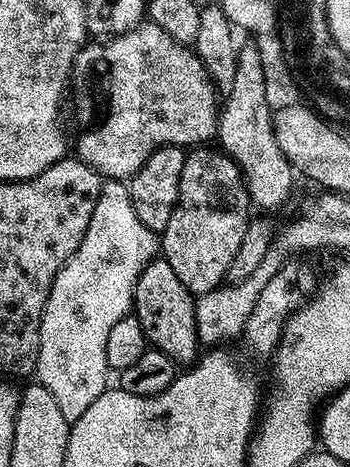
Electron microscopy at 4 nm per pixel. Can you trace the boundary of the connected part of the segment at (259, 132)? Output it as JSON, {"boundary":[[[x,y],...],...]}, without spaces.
{"boundary":[[[241,45],[239,47],[238,53],[236,55],[236,79],[234,80],[234,84],[226,91],[225,100],[222,102],[222,109],[218,114],[218,146],[219,149],[223,150],[225,154],[230,155],[232,159],[240,166],[240,172],[244,176],[244,186],[248,189],[248,200],[249,203],[253,207],[256,206],[260,209],[260,212],[268,212],[264,210],[276,210],[280,205],[283,204],[284,201],[288,198],[288,193],[292,190],[292,177],[294,177],[294,171],[292,169],[292,165],[288,163],[286,160],[286,156],[282,152],[282,148],[278,148],[278,142],[276,137],[274,136],[274,132],[272,131],[272,120],[274,117],[273,107],[268,107],[268,86],[264,83],[264,62],[260,59],[260,54],[255,50],[252,46],[244,46]]]}

